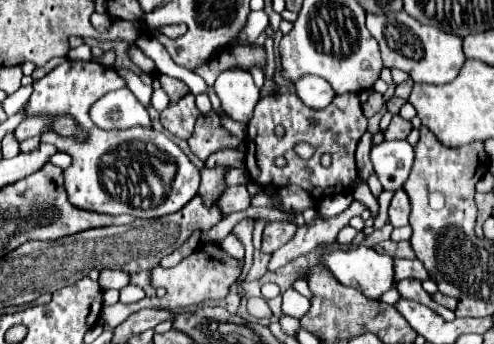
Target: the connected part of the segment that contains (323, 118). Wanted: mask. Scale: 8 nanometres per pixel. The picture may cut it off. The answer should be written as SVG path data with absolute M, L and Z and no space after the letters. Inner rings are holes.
M357 93L337 95L333 103L321 111L313 111L305 107L305 103L297 95L277 95L277 97L263 97L257 107L255 115L247 125L247 155L245 167L249 179L259 187L285 187L289 183L299 185L307 191L313 199L327 197L331 193L351 193L357 181L357 167L355 167L355 147L361 135L367 131L367 119L361 111L361 101ZM275 127L285 127L285 137L275 137ZM297 143L309 143L315 153L311 159L301 159L295 153ZM323 155L329 155L329 165L323 163ZM285 157L287 165L277 167L275 159Z

